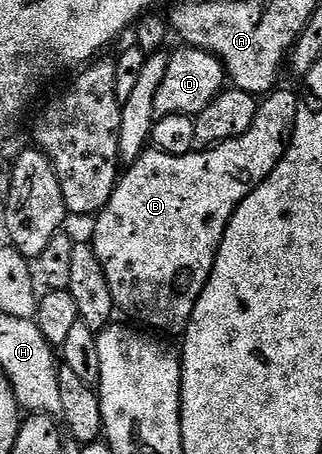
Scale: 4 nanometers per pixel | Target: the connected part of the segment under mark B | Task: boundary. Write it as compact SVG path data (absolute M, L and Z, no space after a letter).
M276 89L257 106L254 125L250 125L246 133L206 151L193 149L189 155L168 155L146 149L138 161L127 164L110 201L95 216L96 228L92 231L90 246L106 273L113 304L130 318L137 319L132 321L145 323L140 325L156 333L165 331L168 335L183 336L194 305L210 277L216 250L220 248L232 214L257 185L270 177L280 158L288 152L299 104L297 92Z

